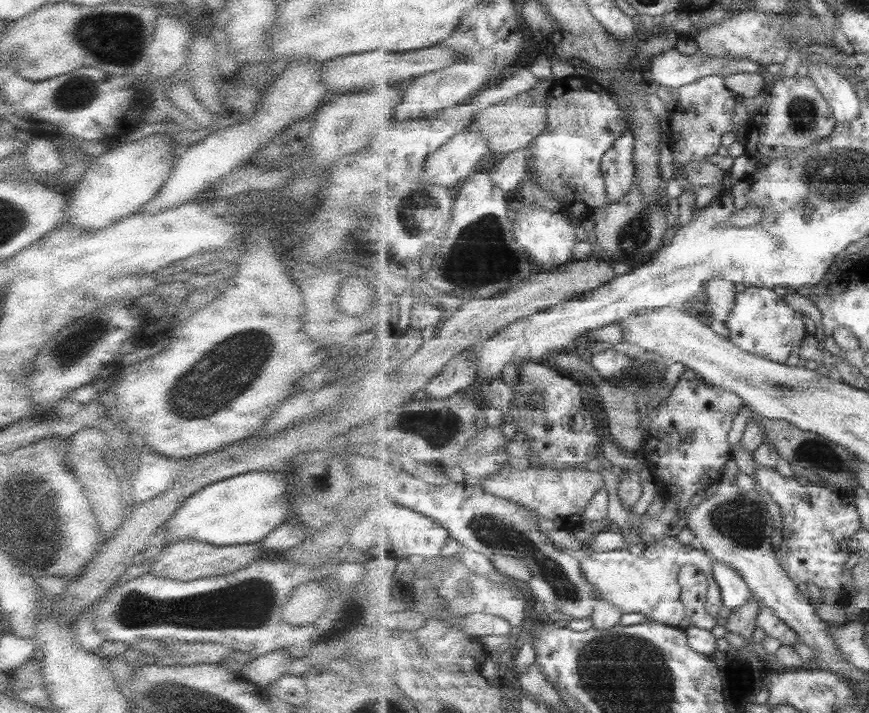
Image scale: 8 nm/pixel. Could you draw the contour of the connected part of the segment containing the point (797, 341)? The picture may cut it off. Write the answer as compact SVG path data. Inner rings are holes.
M745 286L744 291L737 293L734 309L725 324L730 332L729 339L739 348L781 364L805 366L805 360L799 358L799 348L812 326L804 313L793 310L773 289Z

